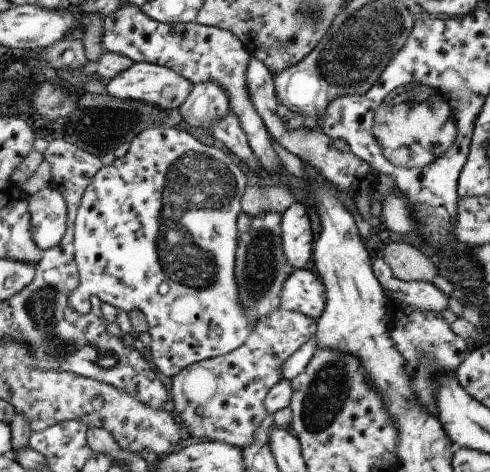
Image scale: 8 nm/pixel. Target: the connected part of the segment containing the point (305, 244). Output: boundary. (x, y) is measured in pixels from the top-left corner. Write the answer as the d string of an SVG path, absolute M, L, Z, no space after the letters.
M294 203L284 214L281 226L283 236L283 254L287 262L295 269L303 269L311 256L313 234L309 234L309 218L303 204Z

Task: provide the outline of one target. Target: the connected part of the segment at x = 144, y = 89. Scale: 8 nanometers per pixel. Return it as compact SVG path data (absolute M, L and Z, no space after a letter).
M135 62L129 70L121 72L119 76L115 76L106 84L109 95L126 100L147 102L147 104L153 104L165 110L179 110L191 98L194 86L187 78L171 68L145 62Z

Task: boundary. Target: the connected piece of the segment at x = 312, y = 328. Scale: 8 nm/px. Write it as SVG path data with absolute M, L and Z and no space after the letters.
M283 309L269 312L267 316L259 318L255 332L238 350L208 359L191 367L185 368L170 380L169 388L174 406L181 418L184 429L189 435L205 438L208 441L225 442L237 448L245 449L245 446L253 444L255 430L263 424L263 420L271 414L265 408L265 400L269 392L283 379L283 364L295 354L295 350L314 337L316 331L316 321L308 318L299 312L287 311Z

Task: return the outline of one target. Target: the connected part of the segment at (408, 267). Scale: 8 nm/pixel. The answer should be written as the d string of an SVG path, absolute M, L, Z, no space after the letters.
M393 242L383 250L382 260L394 278L401 281L429 282L436 276L436 268L427 256L409 244Z

